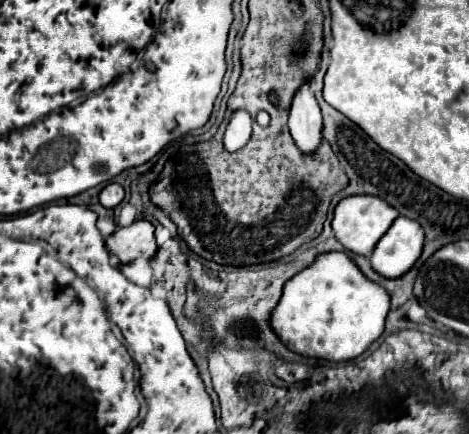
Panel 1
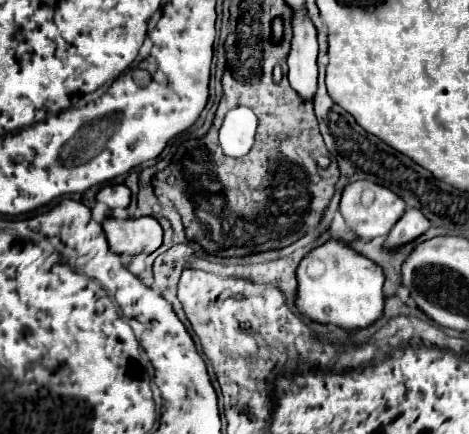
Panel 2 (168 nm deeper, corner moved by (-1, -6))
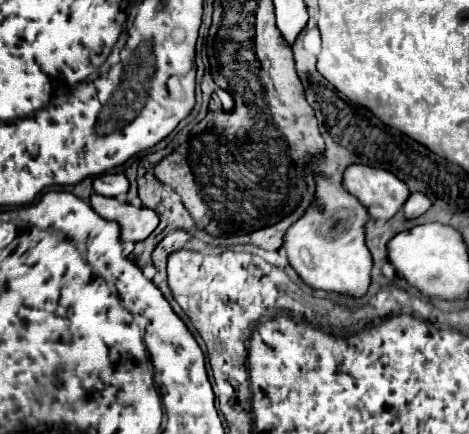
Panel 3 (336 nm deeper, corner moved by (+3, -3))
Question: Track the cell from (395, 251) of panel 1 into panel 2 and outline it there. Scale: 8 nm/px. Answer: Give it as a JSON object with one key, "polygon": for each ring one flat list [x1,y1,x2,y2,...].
{"polygon":[[410,208,410,210,406,210,404,216,396,222,396,226,390,230,390,234,386,236,384,246,386,246,386,248,396,248,396,246,400,246,400,244,406,244,406,242,418,238,420,234,424,234,424,232,428,230,428,226,430,226,428,218,426,218,420,210]]}

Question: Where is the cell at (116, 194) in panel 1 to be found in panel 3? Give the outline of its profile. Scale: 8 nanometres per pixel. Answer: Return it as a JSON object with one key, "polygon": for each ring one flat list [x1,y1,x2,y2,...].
{"polygon":[[104,173,94,179,94,193,104,197,124,197,128,193,128,179,122,173]]}

